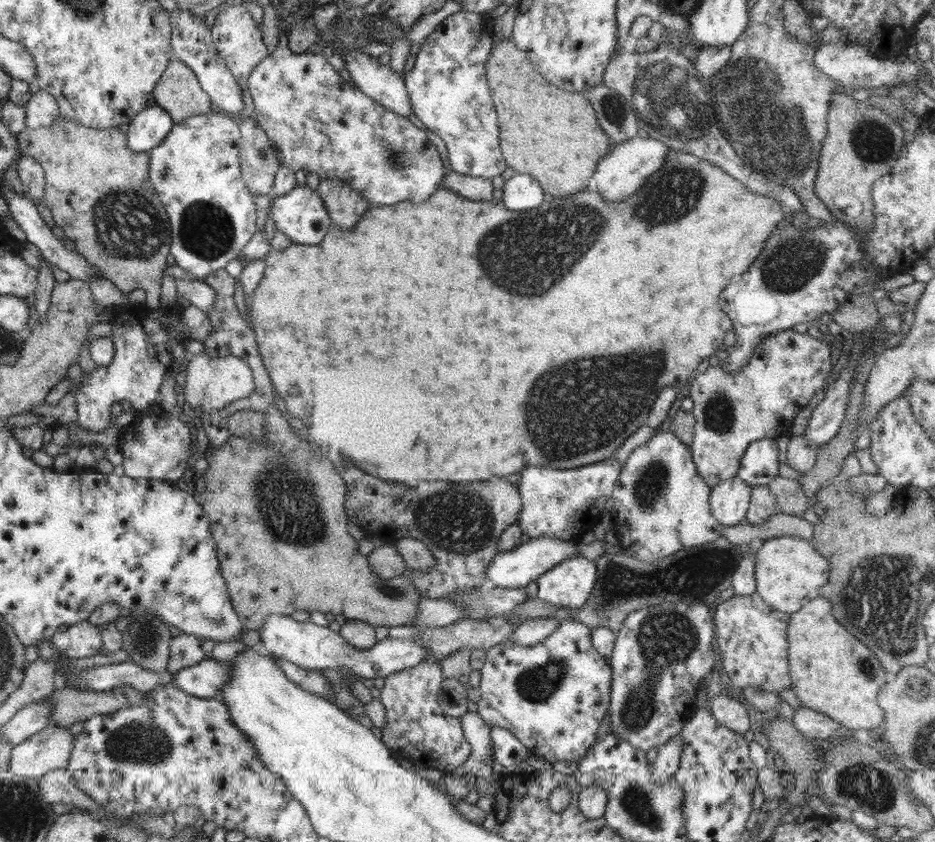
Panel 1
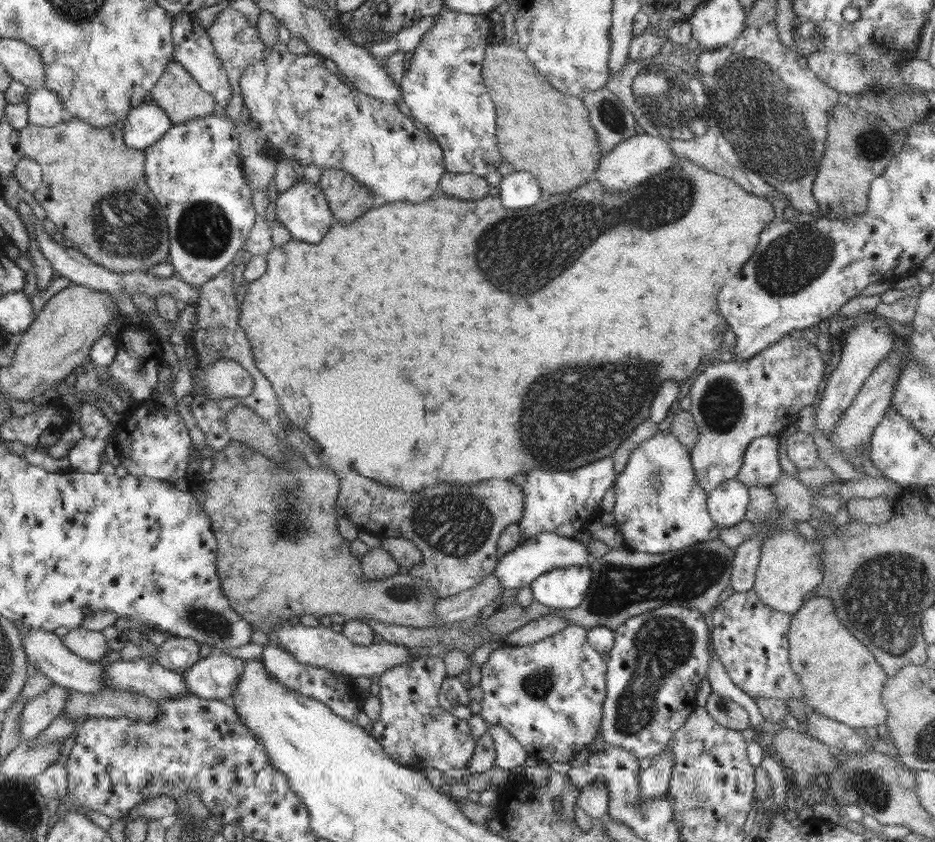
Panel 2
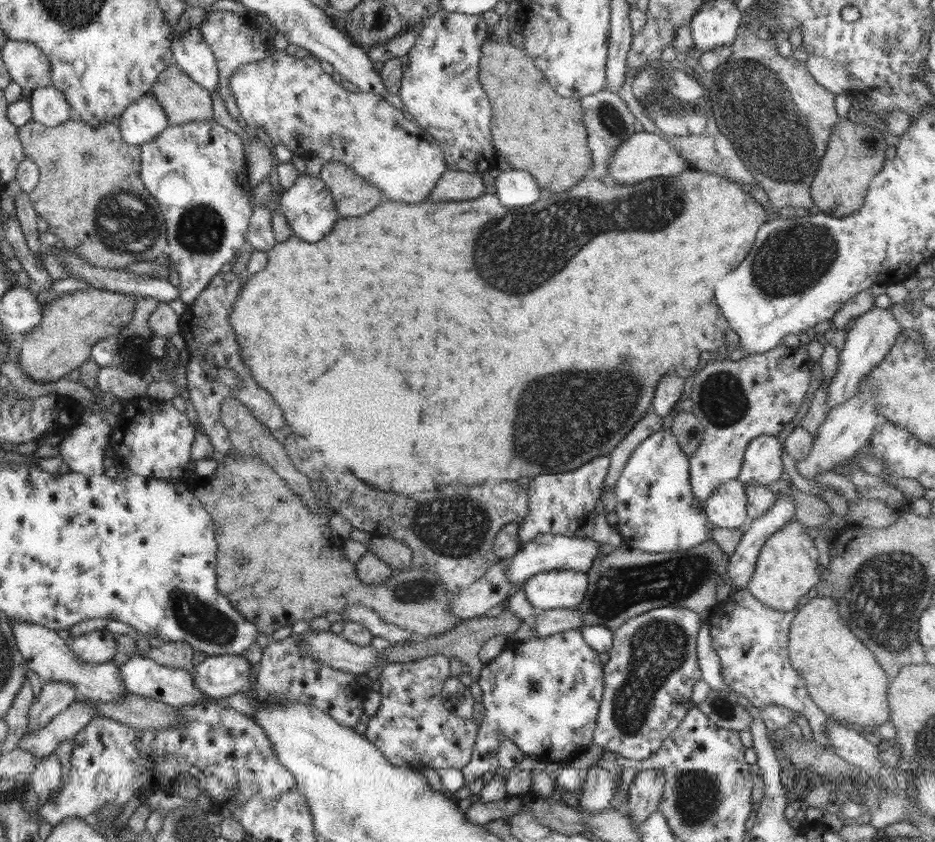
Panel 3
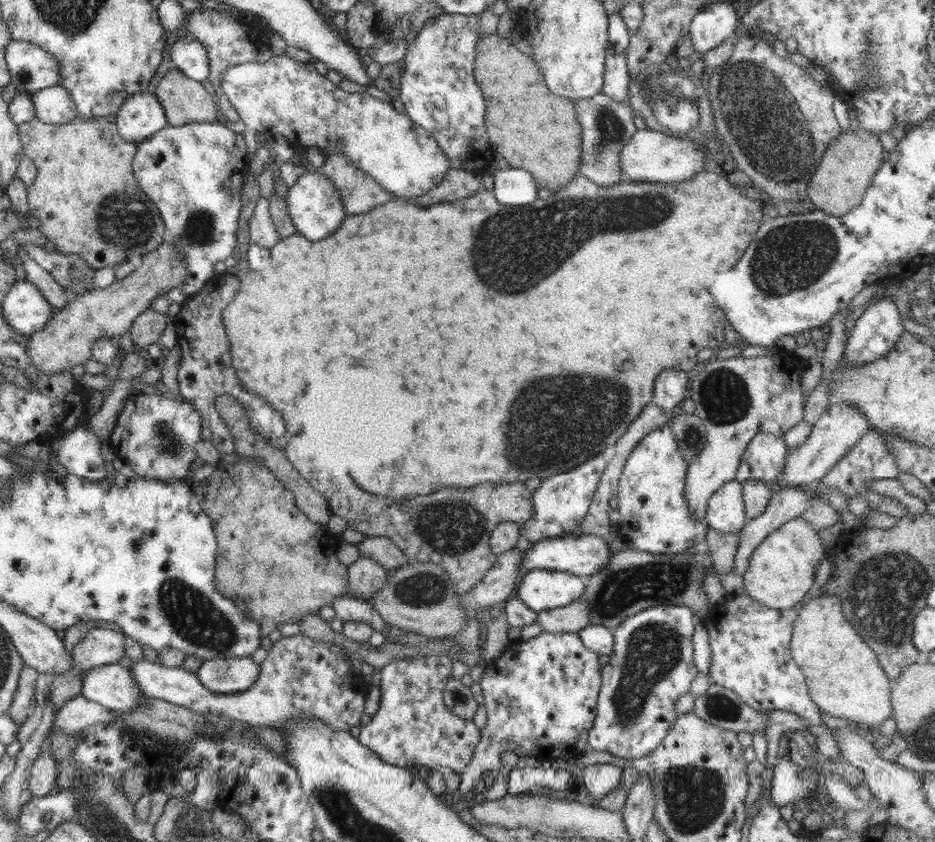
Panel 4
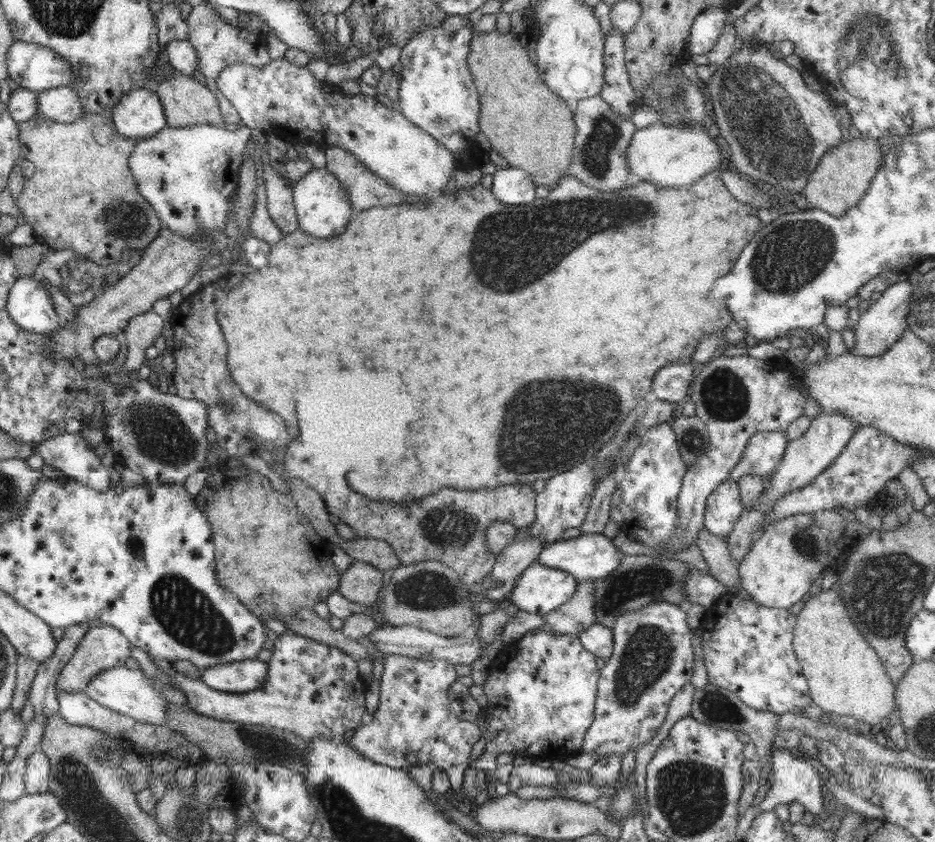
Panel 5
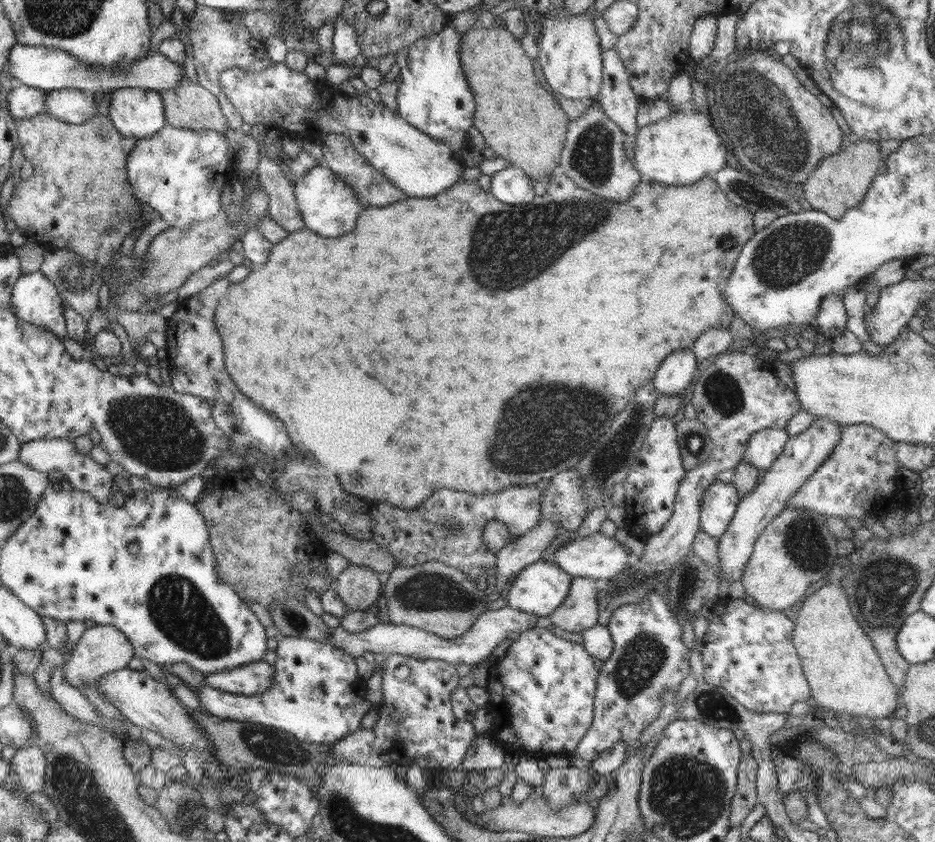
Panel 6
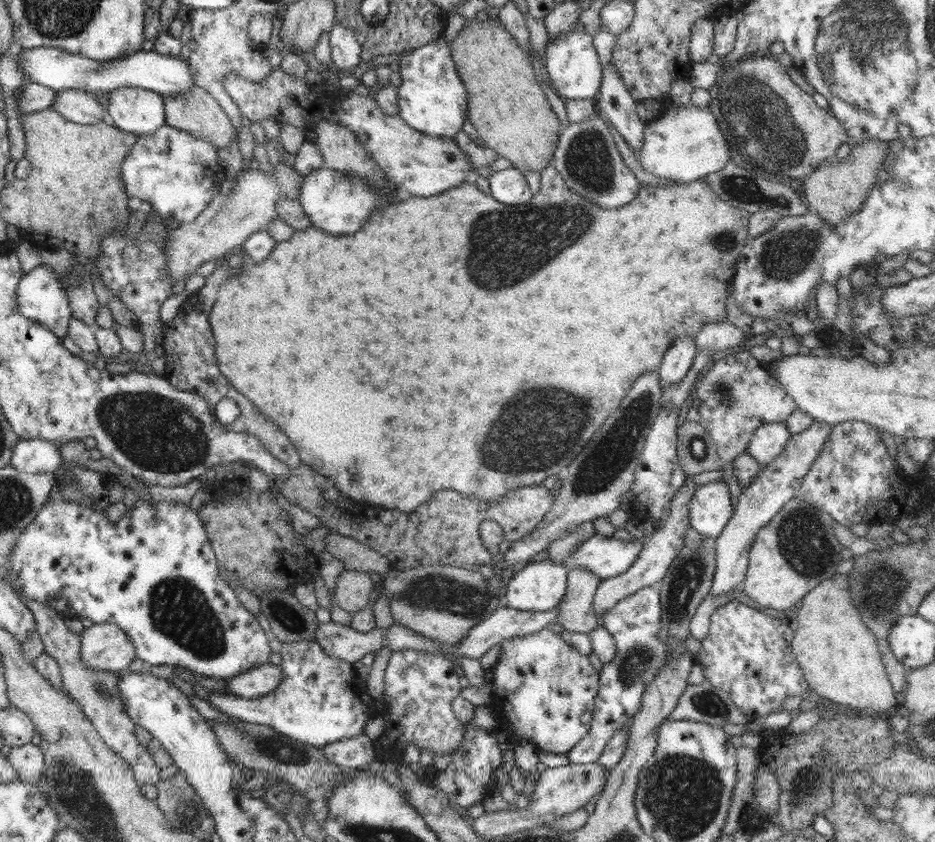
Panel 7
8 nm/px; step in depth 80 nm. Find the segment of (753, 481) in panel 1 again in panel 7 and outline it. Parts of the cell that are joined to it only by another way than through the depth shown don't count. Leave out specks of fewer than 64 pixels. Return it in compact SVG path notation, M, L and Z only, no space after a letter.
M783 422L763 424L754 431L746 451L764 467L782 452L791 435Z

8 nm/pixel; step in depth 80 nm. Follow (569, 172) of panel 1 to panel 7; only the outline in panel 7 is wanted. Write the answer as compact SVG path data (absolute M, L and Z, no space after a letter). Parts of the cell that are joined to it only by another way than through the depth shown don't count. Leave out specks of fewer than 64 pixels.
M498 18L467 22L450 48L458 76L468 93L467 119L478 131L485 148L508 158L522 174L546 170L552 165L564 126L540 89L540 79L534 76L529 55Z

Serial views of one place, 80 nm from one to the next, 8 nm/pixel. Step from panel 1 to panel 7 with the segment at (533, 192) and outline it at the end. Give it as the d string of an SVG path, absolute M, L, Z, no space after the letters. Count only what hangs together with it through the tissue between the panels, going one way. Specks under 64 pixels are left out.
M508 168L493 172L488 178L490 195L498 202L506 204L526 204L533 194L524 174L518 169Z

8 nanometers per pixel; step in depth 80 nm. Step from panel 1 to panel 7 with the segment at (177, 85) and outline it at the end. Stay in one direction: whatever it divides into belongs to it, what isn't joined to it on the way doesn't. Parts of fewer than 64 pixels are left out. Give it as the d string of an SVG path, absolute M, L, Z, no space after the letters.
M193 85L188 92L176 96L163 97L165 107L165 125L188 132L200 140L210 141L222 154L237 139L237 131L232 126L228 116L218 104L218 101L206 89Z

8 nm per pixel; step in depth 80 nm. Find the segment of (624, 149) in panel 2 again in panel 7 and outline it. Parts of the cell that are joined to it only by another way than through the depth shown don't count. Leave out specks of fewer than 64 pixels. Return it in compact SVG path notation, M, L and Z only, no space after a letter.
M692 103L670 107L660 118L646 124L638 158L642 168L658 178L690 183L722 170L731 160L729 148L711 108L701 109Z

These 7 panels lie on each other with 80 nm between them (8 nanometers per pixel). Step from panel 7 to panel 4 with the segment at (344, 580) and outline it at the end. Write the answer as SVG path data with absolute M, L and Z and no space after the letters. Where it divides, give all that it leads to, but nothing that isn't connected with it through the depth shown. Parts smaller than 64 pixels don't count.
M358 557L347 568L347 586L350 594L366 600L370 594L386 587L388 570L379 562L366 557Z

